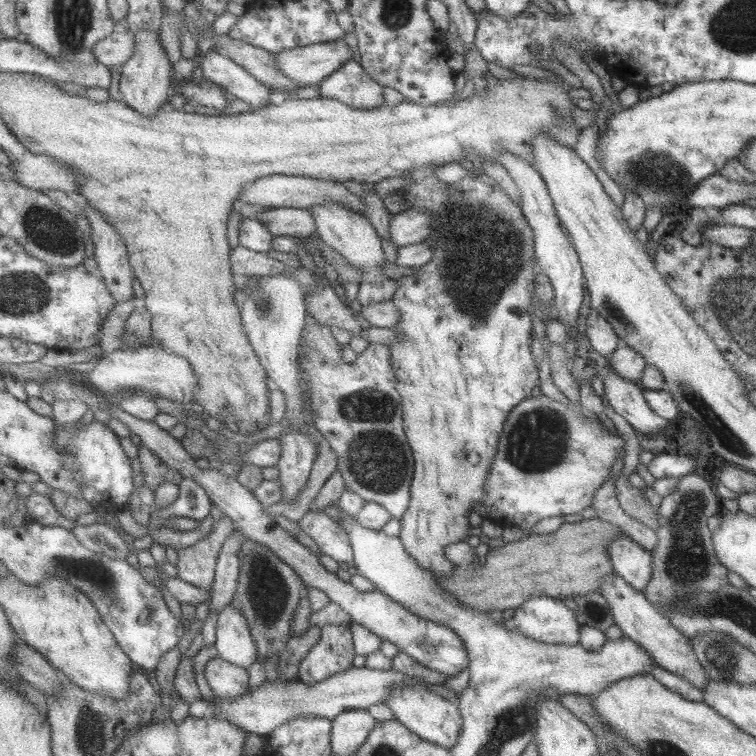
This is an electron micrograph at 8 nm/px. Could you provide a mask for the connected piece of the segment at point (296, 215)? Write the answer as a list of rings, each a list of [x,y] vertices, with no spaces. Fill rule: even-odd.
[[[275,208],[258,215],[260,222],[275,236],[293,236],[305,240],[317,233],[316,221],[309,209]]]

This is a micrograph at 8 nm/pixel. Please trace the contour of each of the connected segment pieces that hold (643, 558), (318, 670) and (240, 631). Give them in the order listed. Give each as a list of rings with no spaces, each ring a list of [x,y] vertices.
[[[619,535],[611,541],[607,549],[609,560],[614,566],[615,575],[619,575],[627,584],[638,591],[642,591],[652,576],[652,558],[649,551],[635,543],[627,535]]]
[[[326,624],[322,630],[323,636],[301,663],[298,680],[309,686],[353,668],[353,660],[357,656],[348,624]]]
[[[234,601],[219,613],[215,646],[217,656],[225,658],[231,664],[251,670],[251,664],[257,662],[259,646],[253,638],[247,616],[237,609]]]

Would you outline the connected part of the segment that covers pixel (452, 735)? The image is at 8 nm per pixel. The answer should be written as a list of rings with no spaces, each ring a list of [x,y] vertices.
[[[399,685],[398,689],[391,690],[386,704],[391,708],[398,722],[407,726],[408,730],[413,731],[425,741],[452,749],[462,737],[464,719],[459,704],[444,698],[437,692],[428,690],[423,685]]]

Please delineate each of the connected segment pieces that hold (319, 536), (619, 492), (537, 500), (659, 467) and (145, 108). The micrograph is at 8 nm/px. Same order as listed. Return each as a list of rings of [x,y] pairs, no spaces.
[[[309,512],[298,525],[301,531],[313,539],[323,554],[337,562],[345,562],[348,566],[357,566],[347,531],[343,531],[343,525],[339,525],[334,518],[323,512]]]
[[[622,473],[615,478],[615,495],[619,506],[629,517],[655,530],[659,527],[657,510],[642,498],[642,494],[633,487]]]
[[[543,394],[527,398],[510,412],[501,436],[498,456],[487,477],[483,504],[490,513],[489,518],[504,526],[515,525],[526,535],[544,518],[580,514],[581,510],[587,510],[587,506],[591,506],[594,495],[607,480],[616,458],[623,458],[624,444],[617,432],[616,435],[610,434],[605,426],[591,418],[585,418],[566,404]]]
[[[661,452],[655,454],[650,463],[646,466],[651,476],[655,479],[675,477],[679,478],[689,474],[693,470],[695,458],[693,455],[679,452]]]
[[[145,28],[145,30],[135,32],[135,39],[137,39],[137,52],[122,66],[119,91],[122,100],[129,106],[134,107],[141,114],[155,116],[164,107],[170,107],[168,103],[169,97],[173,93],[174,63],[167,54],[161,33]]]

